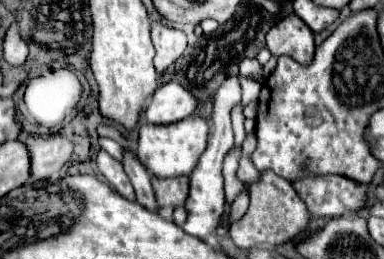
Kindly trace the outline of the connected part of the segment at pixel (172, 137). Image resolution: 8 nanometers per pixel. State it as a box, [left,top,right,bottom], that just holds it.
[136,117,208,177]

